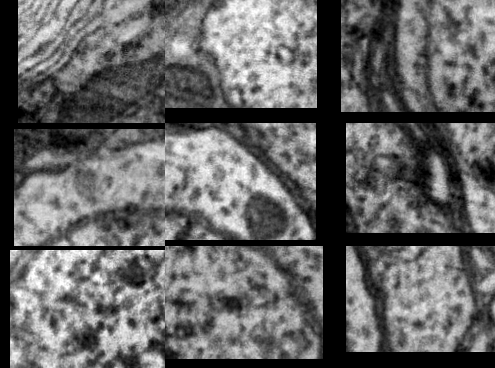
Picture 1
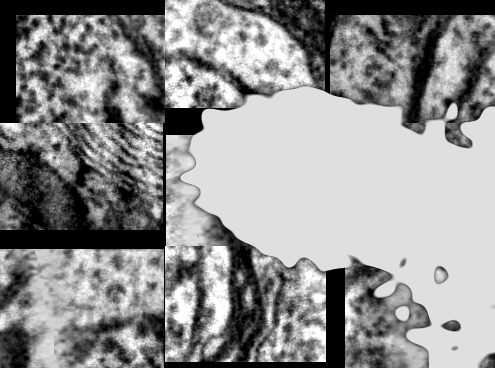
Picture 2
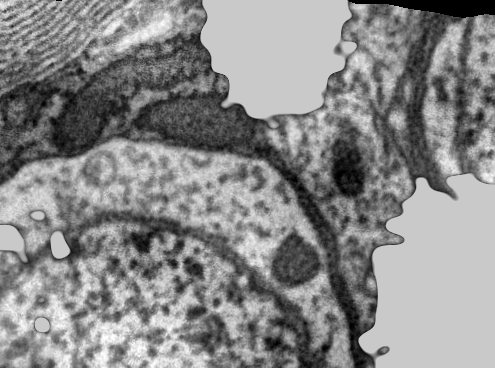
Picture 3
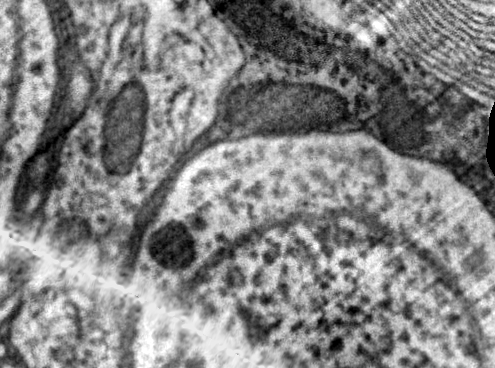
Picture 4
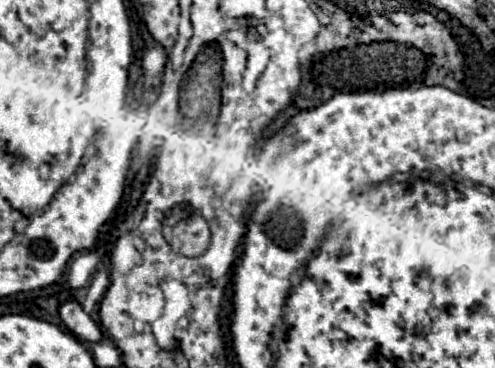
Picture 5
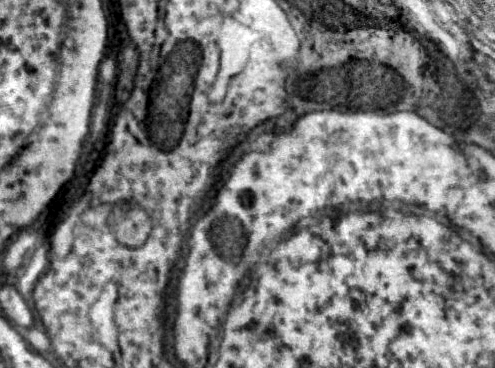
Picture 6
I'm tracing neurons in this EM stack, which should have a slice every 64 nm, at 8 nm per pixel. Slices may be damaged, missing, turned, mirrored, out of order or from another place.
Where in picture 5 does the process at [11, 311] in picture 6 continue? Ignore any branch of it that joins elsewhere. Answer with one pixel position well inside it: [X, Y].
[80, 323]

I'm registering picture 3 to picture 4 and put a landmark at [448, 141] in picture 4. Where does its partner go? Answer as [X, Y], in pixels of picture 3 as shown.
[25, 142]

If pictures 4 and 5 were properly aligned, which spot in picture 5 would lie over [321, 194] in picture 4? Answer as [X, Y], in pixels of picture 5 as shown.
[404, 150]

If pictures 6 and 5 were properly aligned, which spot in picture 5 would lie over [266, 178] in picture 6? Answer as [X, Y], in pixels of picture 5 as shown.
[300, 169]

